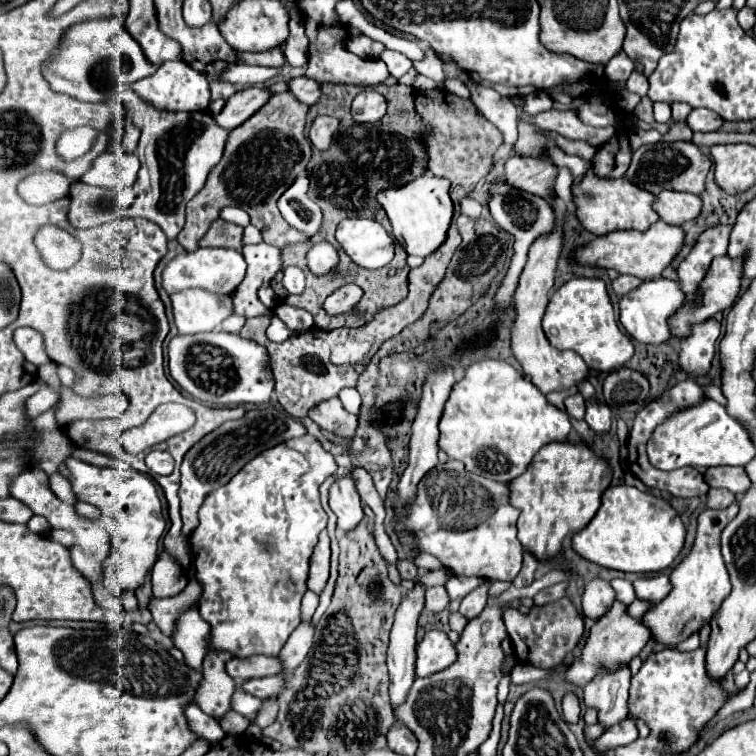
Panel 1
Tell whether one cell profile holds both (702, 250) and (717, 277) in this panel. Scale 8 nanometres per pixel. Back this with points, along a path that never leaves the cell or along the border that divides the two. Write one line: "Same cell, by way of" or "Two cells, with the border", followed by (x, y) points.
Two cells, with the border (686, 304), (690, 308), (700, 306), (702, 303), (701, 283), (707, 276), (713, 259), (727, 254)

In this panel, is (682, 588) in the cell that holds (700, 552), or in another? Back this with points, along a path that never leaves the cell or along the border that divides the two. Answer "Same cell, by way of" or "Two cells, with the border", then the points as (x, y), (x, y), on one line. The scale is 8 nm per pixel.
Same cell, by way of (684, 570)

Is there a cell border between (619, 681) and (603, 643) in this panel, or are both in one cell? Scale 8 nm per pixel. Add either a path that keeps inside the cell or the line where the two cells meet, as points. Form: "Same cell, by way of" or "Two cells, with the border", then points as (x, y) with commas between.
Two cells, with the border (583, 688), (593, 677), (597, 676), (597, 673), (602, 668), (613, 672), (618, 669), (619, 665), (629, 664)

